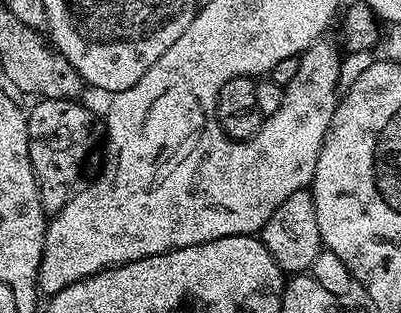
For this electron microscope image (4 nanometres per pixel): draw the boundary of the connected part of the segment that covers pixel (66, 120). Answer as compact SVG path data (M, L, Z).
M39 99L34 104L27 113L29 159L43 212L54 215L63 210L80 184L79 172L95 145L95 117L78 100Z

